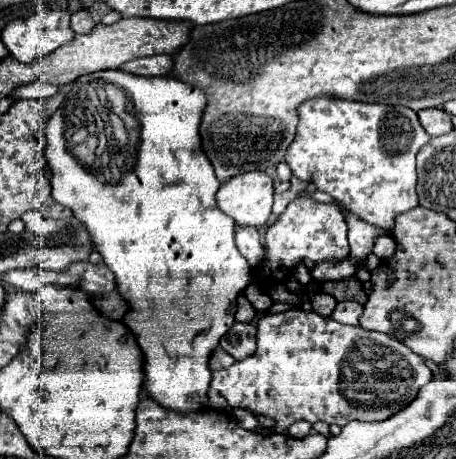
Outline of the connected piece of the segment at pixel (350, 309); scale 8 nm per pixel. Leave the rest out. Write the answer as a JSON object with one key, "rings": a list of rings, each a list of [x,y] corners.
{"rings":[[[345,300],[345,302],[337,302],[337,306],[335,306],[331,318],[337,320],[339,324],[357,326],[361,314],[363,314],[363,304],[353,302],[353,300]]]}

